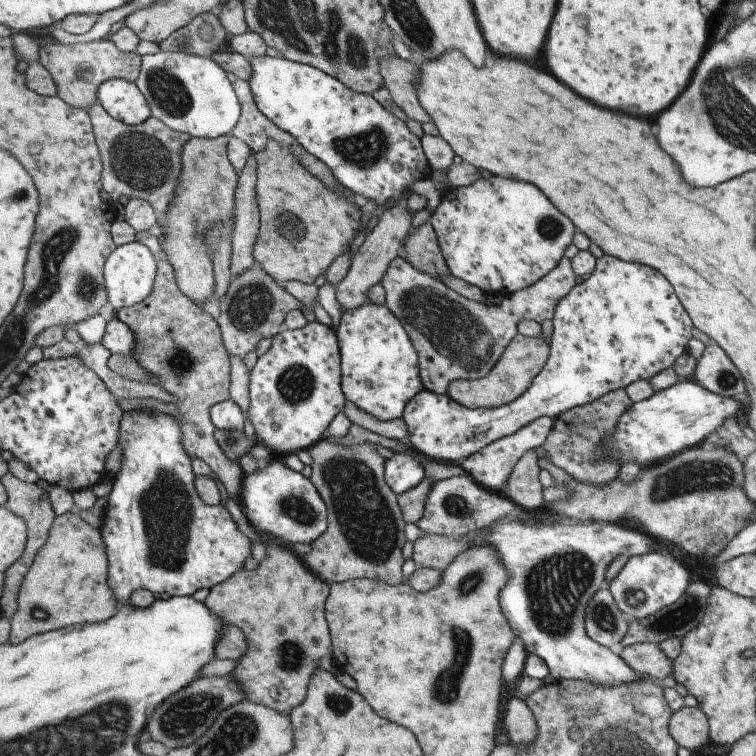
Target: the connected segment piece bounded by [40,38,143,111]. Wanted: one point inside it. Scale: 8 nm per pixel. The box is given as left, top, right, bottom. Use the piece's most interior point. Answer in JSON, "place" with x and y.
{"place":[79,70]}

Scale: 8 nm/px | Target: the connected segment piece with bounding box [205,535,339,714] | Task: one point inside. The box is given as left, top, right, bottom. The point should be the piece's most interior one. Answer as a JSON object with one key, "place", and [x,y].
{"place":[281,607]}

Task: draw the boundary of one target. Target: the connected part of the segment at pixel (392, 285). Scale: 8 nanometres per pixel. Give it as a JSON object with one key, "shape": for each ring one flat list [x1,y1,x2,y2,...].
{"shape":[[400,255,391,262,391,268,387,270,387,274,380,284,386,291,386,304,408,329,409,336,412,337,413,344,416,345,417,352,419,352,425,389,435,393,448,394,448,389,457,380,482,378,488,376,493,368,496,368,512,341,518,336,518,325,521,320,532,319,539,324,549,320,554,321,561,300,564,300,577,287,575,276,577,274,573,269,573,262,565,256,559,266,543,280,539,280,537,284,533,284,527,290,503,296,502,303,495,305,490,304,487,300,473,302,473,300,457,294,449,286,443,284,439,278,423,272]]}

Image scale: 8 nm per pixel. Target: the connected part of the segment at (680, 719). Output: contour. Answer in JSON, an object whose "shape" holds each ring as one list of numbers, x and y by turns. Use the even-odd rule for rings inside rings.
{"shape":[[698,706,682,707,671,712,667,732,678,748,685,748,689,752,697,752,709,741,707,718]]}

